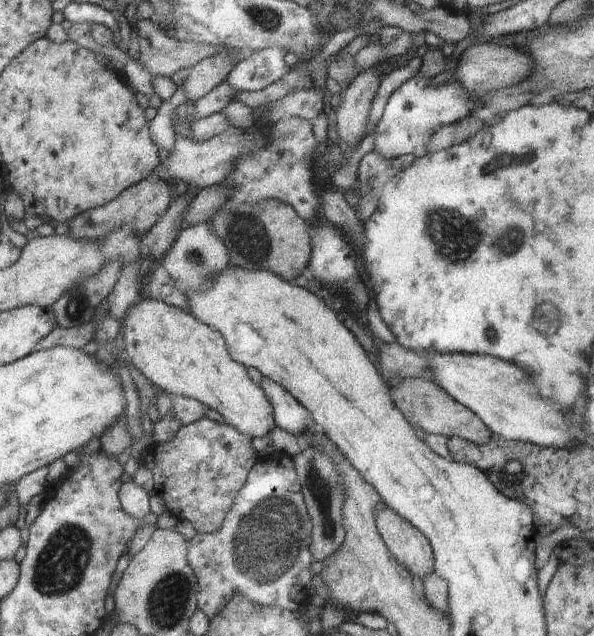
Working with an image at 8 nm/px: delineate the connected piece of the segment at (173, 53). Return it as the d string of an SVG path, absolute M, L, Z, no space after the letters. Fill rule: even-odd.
M154 18L137 23L140 64L153 76L171 76L187 67L192 68L201 59L219 53L223 46L183 43L167 35Z

